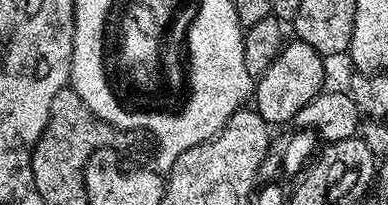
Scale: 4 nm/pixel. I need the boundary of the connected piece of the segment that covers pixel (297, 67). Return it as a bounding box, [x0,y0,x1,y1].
[255,38,326,126]

